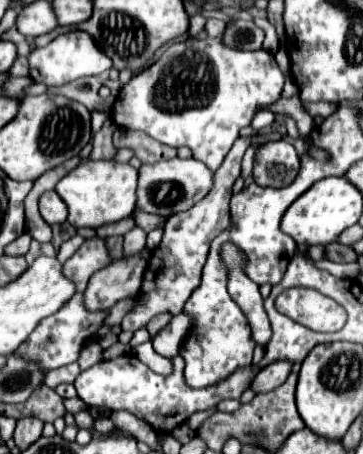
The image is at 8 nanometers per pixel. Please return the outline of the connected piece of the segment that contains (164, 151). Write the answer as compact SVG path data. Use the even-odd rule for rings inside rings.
M118 127L116 133L114 133L114 145L118 149L122 149L122 147L134 149L136 157L142 163L156 163L156 161L162 161L162 159L176 157L176 149L174 147L158 143L156 139L150 139L142 131L126 131L122 127Z

